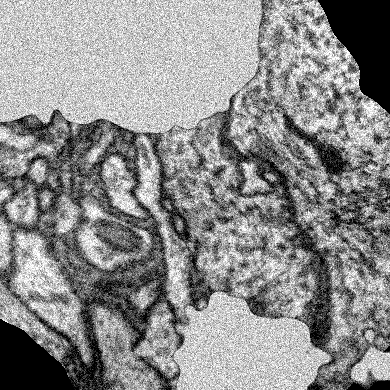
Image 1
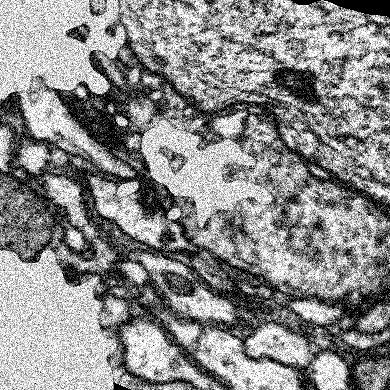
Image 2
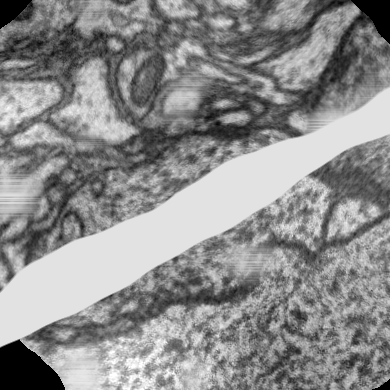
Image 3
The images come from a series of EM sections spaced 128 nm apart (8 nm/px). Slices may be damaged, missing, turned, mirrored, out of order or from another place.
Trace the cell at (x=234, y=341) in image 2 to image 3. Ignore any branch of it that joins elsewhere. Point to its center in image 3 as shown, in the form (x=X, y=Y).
(x=5, y=105)

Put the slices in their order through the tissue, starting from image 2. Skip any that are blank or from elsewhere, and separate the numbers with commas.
2, 1, 3

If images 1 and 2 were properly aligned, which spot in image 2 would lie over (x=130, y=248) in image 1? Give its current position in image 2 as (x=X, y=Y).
(x=171, y=274)

